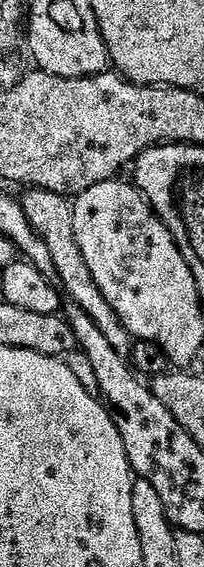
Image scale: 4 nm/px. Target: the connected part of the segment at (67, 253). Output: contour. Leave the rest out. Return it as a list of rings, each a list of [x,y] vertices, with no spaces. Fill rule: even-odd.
[[[30,188],[25,193],[26,195],[21,195],[20,201],[26,213],[26,219],[41,234],[48,262],[50,258],[55,272],[58,273],[57,281],[60,283],[61,289],[68,295],[69,301],[80,304],[80,308],[84,308],[84,312],[88,312],[88,316],[92,316],[96,328],[100,328],[100,332],[104,332],[108,344],[112,344],[112,348],[116,348],[116,352],[120,352],[124,356],[129,355],[132,350],[131,336],[122,326],[122,321],[116,316],[112,304],[108,304],[108,300],[104,300],[100,288],[96,288],[96,284],[92,280],[92,272],[88,272],[88,264],[84,264],[80,244],[76,244],[71,203],[63,195],[53,194],[47,190]]]

